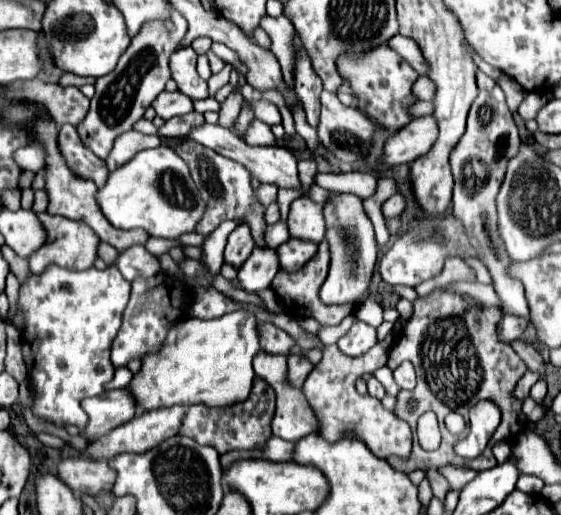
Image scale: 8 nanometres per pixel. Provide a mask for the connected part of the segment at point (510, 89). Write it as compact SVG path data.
M504 75L502 77L502 83L498 83L500 87L502 87L502 91L506 93L506 101L508 101L508 107L512 109L512 111L516 111L518 109L518 105L522 103L522 99L526 97L526 93L522 93L520 91L520 87L518 87L518 83L514 83L514 79L510 79L508 75Z

